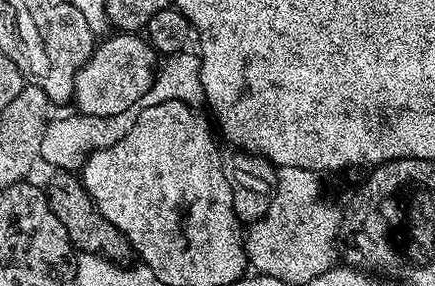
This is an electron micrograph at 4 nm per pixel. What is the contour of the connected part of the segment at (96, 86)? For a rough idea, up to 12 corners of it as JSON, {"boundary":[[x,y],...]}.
{"boundary":[[114,32],[77,72],[86,117],[119,115],[153,86],[159,57]]}

